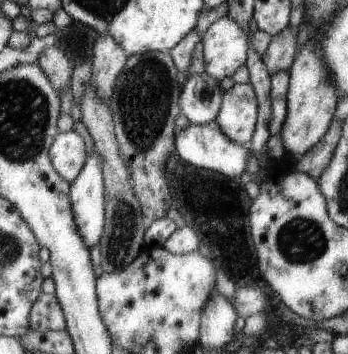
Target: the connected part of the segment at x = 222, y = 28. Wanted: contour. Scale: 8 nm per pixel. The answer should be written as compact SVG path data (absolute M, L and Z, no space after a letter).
M230 17L217 19L201 37L204 72L213 79L230 77L247 61L250 33Z

